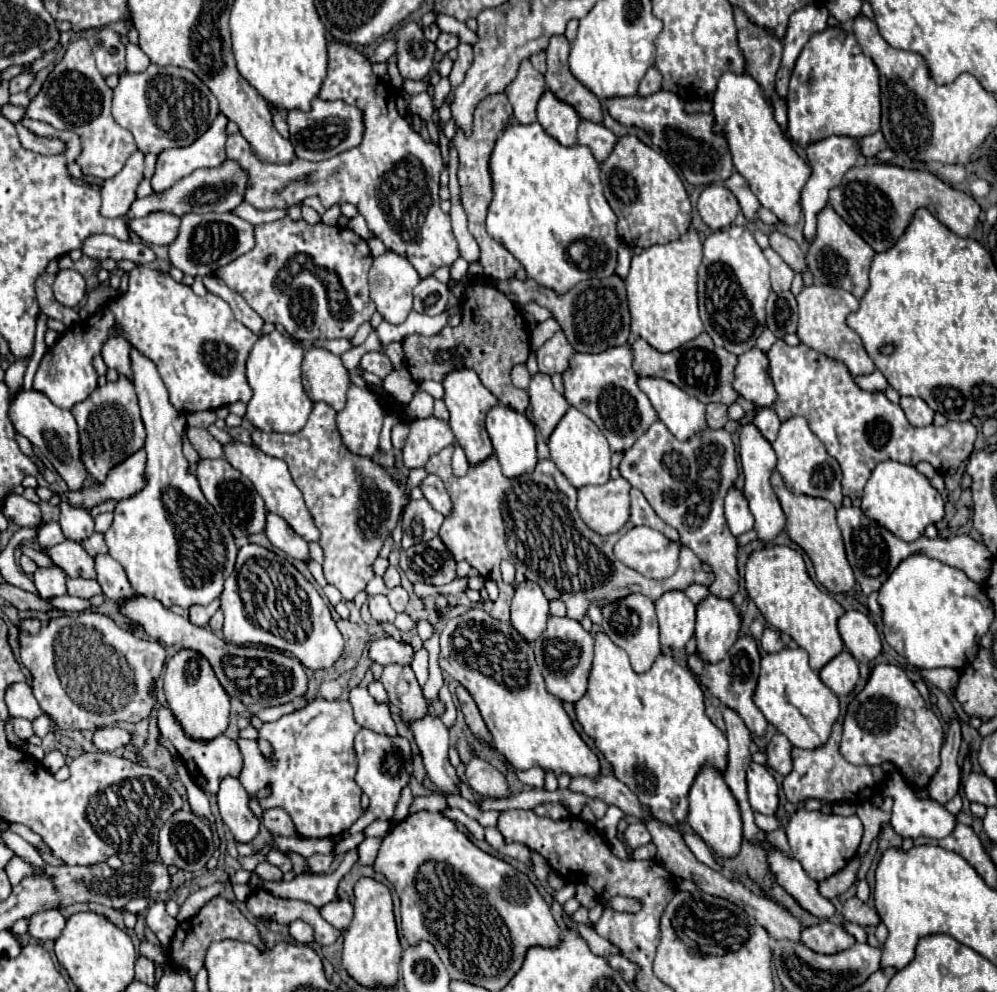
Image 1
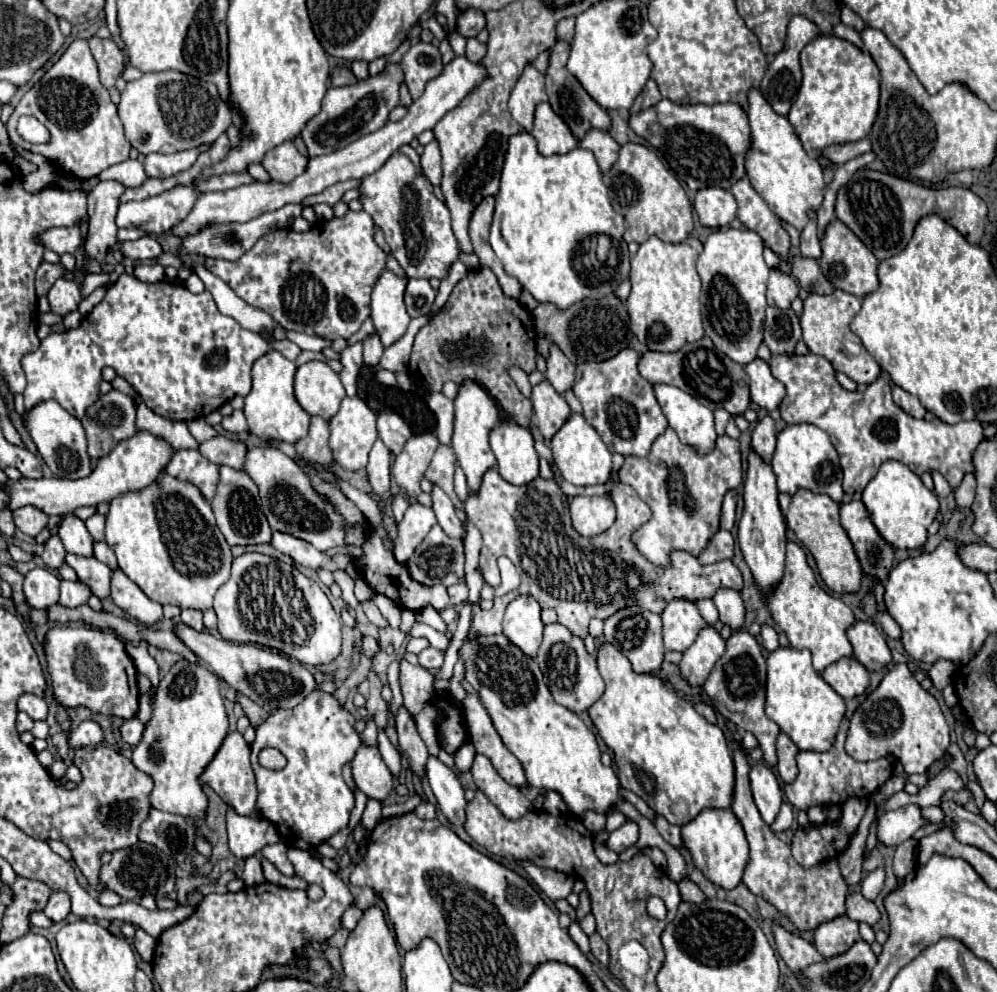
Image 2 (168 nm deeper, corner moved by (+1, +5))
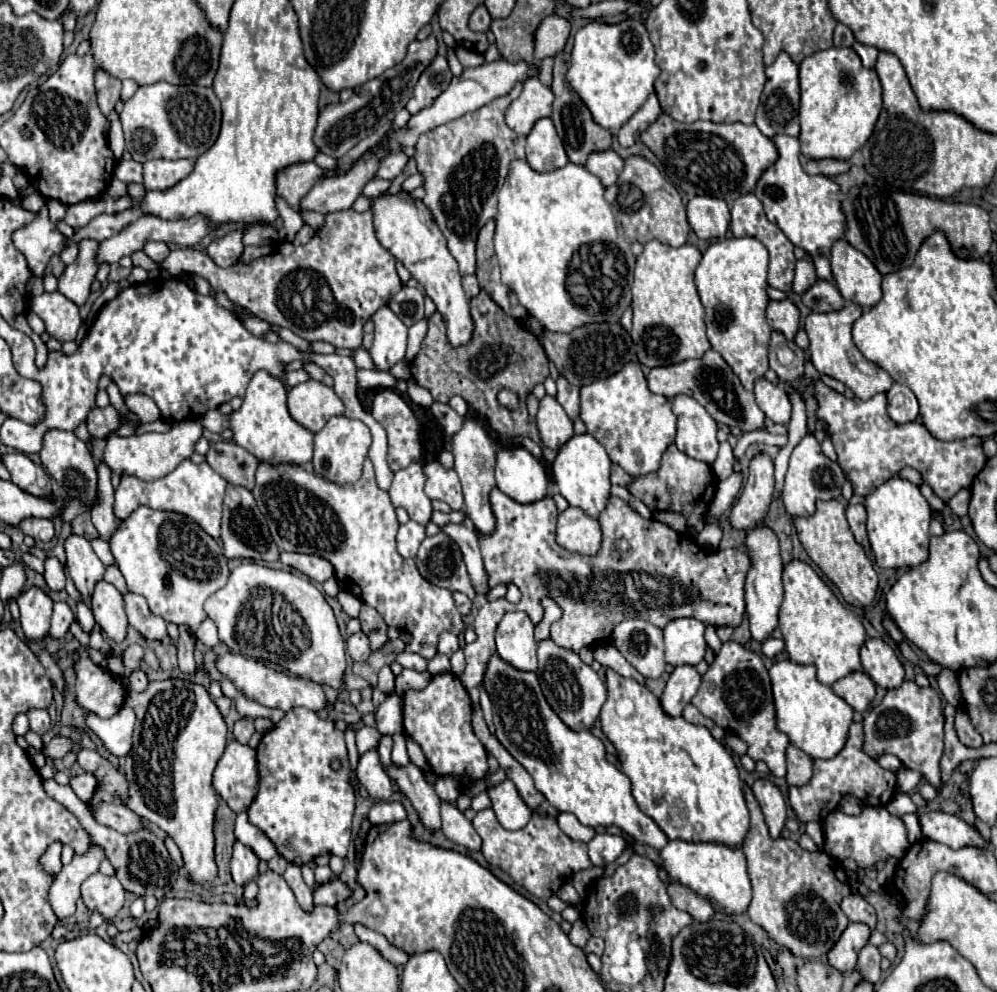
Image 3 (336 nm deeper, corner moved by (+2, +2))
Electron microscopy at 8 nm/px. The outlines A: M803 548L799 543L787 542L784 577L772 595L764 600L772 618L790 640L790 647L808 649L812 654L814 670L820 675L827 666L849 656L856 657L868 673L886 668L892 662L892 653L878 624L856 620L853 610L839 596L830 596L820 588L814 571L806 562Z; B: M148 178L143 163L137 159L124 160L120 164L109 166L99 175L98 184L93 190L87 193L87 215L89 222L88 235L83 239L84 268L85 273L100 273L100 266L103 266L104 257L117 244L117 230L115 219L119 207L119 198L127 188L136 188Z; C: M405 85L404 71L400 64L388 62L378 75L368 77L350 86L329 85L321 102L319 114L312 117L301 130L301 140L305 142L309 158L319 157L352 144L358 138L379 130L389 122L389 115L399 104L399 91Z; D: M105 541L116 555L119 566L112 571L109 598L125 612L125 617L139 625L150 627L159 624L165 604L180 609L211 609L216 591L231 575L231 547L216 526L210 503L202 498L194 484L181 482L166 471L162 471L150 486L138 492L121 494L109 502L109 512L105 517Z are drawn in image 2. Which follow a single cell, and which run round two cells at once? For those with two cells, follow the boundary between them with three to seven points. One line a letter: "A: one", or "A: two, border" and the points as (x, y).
A: two, border (857, 620), (846, 631), (853, 655)
B: two, border (101, 181), (115, 179), (125, 187)
C: one
D: two, border (119, 569), (151, 599), (157, 601), (162, 606)

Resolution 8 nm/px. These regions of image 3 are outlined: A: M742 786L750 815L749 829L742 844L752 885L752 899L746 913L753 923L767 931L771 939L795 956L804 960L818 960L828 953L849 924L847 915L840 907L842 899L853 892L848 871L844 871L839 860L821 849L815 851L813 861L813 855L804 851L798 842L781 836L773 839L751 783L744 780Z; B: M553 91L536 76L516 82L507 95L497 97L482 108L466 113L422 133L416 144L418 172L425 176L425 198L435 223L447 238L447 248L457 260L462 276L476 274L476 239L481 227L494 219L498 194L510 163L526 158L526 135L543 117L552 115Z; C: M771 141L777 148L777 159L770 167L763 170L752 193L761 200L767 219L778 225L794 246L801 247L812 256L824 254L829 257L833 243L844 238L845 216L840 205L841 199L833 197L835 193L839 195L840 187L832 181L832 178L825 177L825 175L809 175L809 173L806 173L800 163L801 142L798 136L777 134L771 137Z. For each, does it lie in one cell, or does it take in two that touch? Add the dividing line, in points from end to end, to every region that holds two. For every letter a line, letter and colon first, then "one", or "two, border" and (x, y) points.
A: one
B: two, border (522, 82), (520, 92), (504, 112), (504, 120), (511, 129), (525, 136)
C: one

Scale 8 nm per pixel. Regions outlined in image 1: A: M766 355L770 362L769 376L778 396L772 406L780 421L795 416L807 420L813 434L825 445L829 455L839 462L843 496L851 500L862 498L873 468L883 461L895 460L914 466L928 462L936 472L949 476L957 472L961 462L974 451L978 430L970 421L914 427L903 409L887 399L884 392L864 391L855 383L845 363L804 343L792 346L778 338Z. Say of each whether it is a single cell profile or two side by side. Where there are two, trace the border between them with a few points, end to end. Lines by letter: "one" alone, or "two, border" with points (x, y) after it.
A: one

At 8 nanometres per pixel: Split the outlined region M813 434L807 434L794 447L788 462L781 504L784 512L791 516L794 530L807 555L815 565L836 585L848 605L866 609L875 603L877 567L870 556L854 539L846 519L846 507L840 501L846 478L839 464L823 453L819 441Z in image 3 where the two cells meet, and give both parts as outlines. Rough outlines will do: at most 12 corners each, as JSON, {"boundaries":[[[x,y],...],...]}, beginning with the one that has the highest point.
{"boundaries":[[[807,434],[788,462],[781,504],[793,517],[841,497],[839,464]],[[846,507],[793,517],[803,549],[848,605],[873,605],[879,571]]]}

